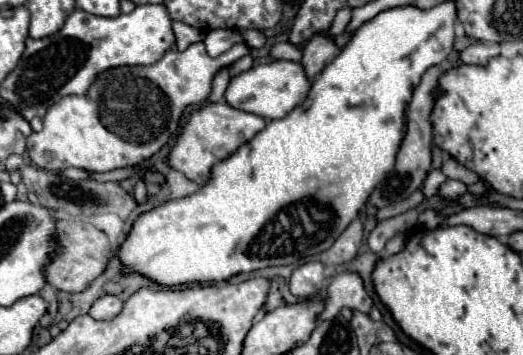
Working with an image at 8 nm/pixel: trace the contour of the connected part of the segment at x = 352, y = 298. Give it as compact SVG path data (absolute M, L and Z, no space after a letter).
M343 271L333 279L325 293L325 311L321 313L321 321L327 317L335 317L343 307L359 309L369 313L371 309L371 295L365 291L363 279L353 271Z

